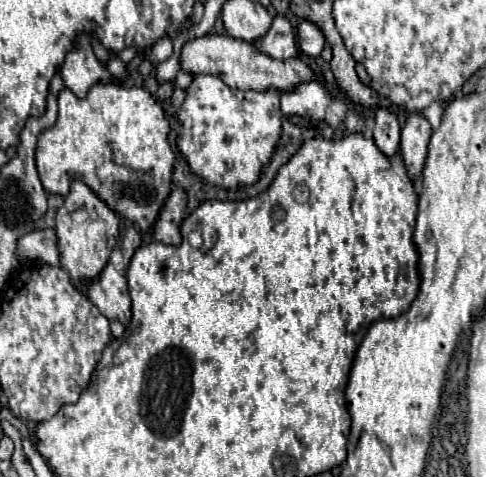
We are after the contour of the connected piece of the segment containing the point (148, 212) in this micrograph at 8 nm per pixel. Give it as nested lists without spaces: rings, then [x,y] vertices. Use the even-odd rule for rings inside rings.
[[[114,83],[94,85],[86,97],[76,97],[70,89],[58,93],[58,119],[52,127],[38,135],[36,147],[36,169],[46,193],[66,195],[72,179],[82,179],[102,201],[128,221],[140,223],[142,231],[150,231],[158,211],[166,203],[172,187],[174,151],[168,143],[168,119],[164,117],[162,105],[142,87],[120,87]]]

